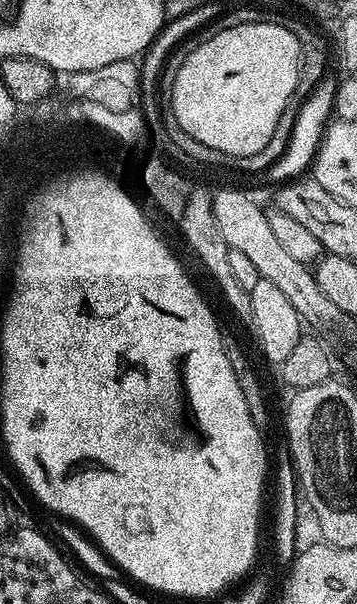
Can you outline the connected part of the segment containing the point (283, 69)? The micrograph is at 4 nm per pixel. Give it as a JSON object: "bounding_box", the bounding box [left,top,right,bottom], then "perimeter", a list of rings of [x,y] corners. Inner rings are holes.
{"bounding_box":[171,21,301,158],"perimeter":[[[279,21],[226,28],[202,44],[200,50],[191,52],[179,69],[171,105],[178,116],[178,123],[190,132],[194,141],[206,144],[206,148],[218,148],[218,152],[226,152],[232,158],[245,158],[254,156],[254,152],[262,152],[262,148],[270,144],[278,116],[282,116],[282,108],[286,108],[299,80],[301,53],[299,39],[294,32],[280,26]]]}

